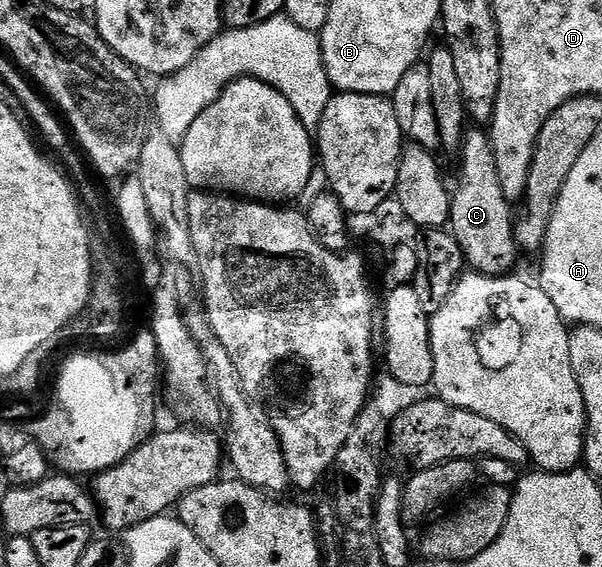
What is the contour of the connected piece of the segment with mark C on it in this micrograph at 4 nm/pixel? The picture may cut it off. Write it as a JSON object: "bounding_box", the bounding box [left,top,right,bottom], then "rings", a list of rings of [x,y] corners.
{"bounding_box":[449,129,515,275],"rings":[[[471,129],[463,136],[459,158],[459,184],[454,184],[451,196],[449,230],[457,245],[461,245],[466,266],[481,275],[506,275],[515,263],[515,219],[512,204],[501,193],[497,177],[497,157],[493,157],[490,134],[483,129]]]}

